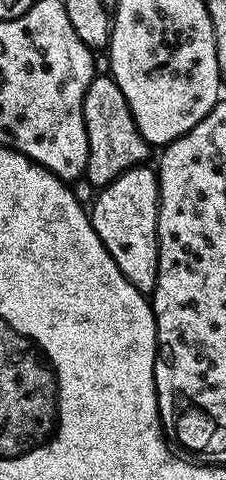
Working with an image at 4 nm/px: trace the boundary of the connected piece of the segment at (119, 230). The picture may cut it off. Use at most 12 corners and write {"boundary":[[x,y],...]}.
{"boundary":[[136,167],[89,205],[93,231],[145,295],[159,274],[159,179]]}

